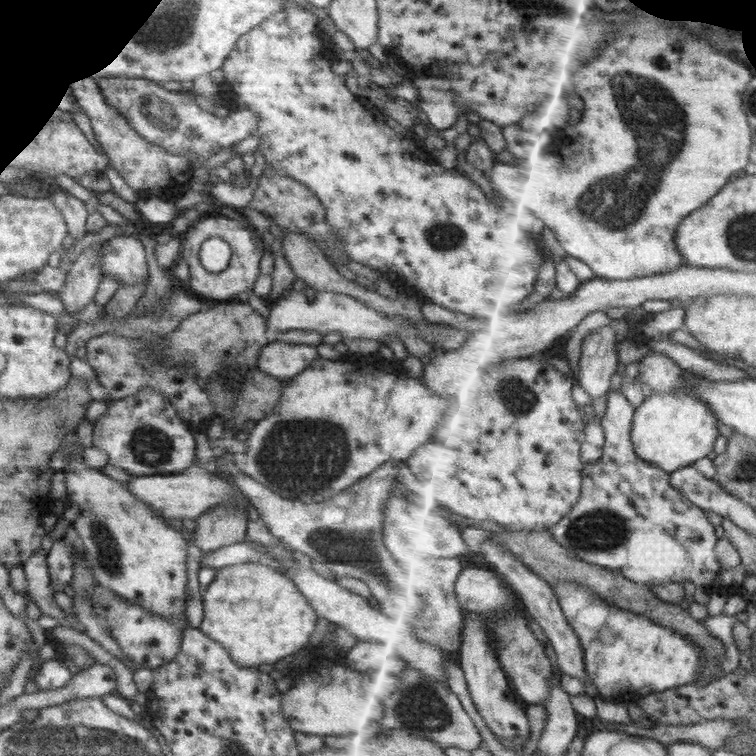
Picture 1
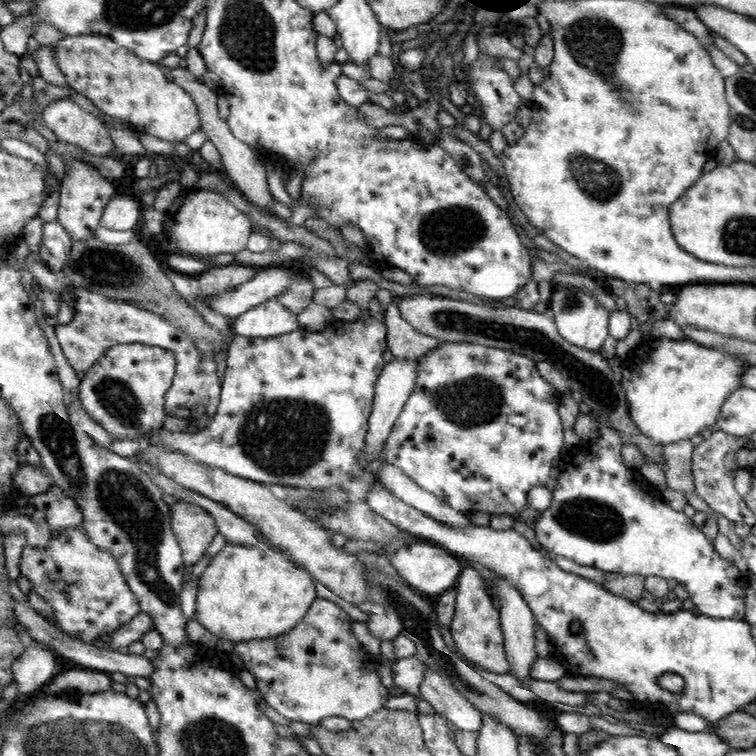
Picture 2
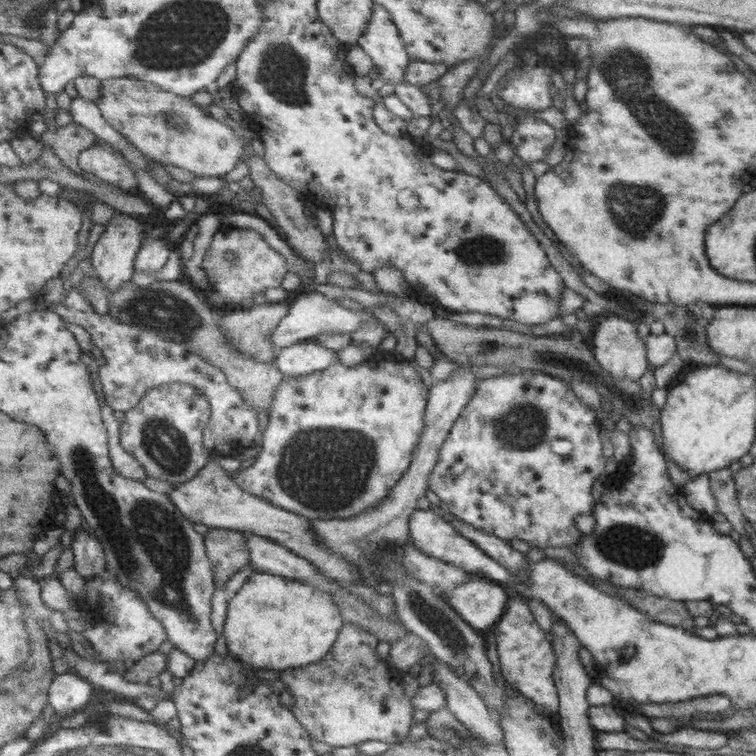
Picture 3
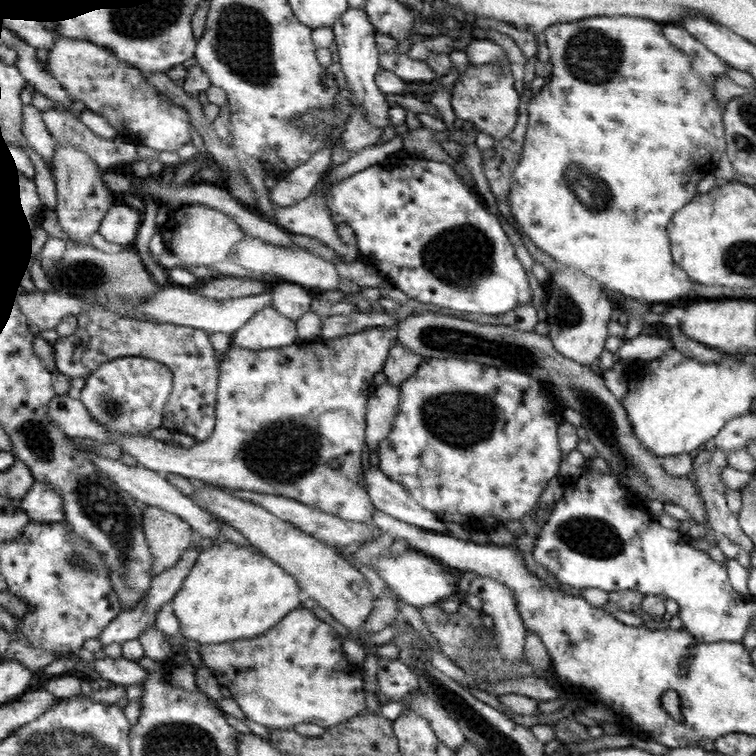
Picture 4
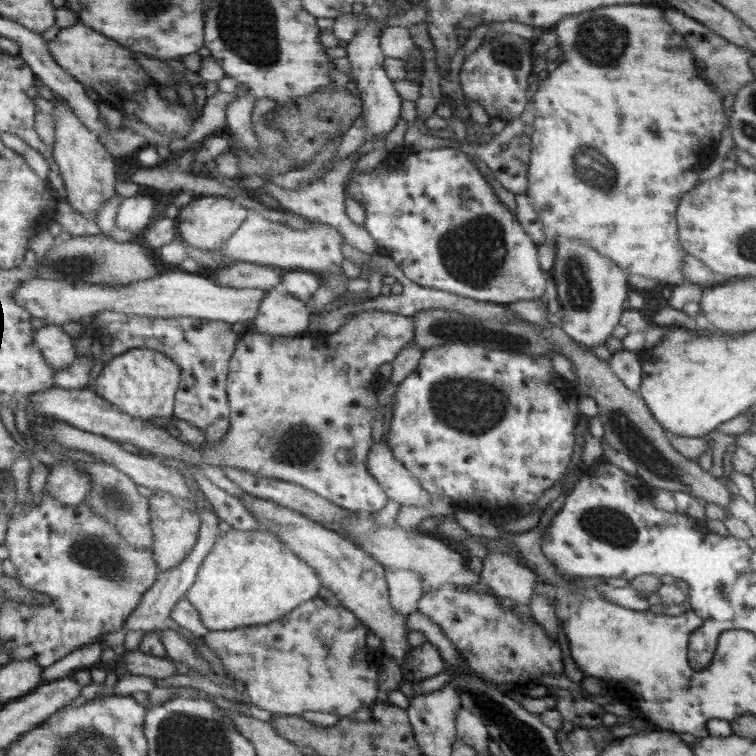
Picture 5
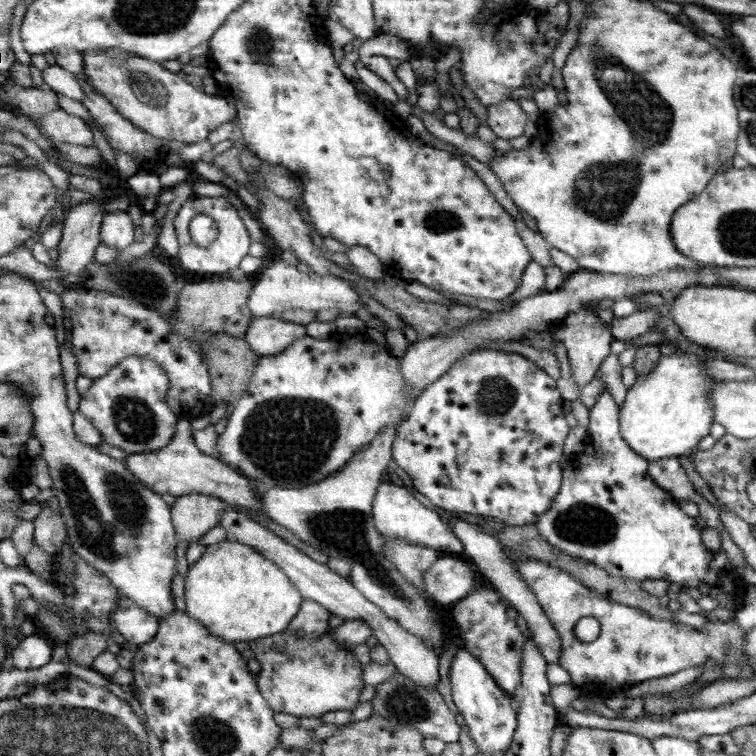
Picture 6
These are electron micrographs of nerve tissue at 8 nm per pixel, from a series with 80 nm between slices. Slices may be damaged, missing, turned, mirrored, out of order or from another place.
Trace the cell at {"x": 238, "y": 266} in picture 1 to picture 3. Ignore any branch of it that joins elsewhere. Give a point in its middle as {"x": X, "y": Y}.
{"x": 258, "y": 267}

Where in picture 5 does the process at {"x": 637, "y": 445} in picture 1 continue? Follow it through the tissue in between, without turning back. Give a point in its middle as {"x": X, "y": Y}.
{"x": 692, "y": 383}

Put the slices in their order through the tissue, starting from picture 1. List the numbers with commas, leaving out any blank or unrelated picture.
1, 6, 3, 2, 4, 5

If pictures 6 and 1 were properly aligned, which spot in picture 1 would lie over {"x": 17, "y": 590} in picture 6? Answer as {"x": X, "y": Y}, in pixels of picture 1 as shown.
{"x": 34, "y": 614}

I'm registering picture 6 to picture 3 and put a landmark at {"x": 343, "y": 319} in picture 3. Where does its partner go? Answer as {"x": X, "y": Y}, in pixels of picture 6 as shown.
{"x": 312, "y": 290}

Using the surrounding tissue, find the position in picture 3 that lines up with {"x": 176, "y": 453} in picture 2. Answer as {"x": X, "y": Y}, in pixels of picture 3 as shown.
{"x": 220, "y": 489}

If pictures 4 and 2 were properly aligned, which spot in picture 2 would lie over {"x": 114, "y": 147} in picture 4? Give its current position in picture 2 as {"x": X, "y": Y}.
{"x": 115, "y": 134}

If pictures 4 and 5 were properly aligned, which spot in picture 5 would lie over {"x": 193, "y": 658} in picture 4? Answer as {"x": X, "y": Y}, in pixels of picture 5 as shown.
{"x": 208, "y": 648}

